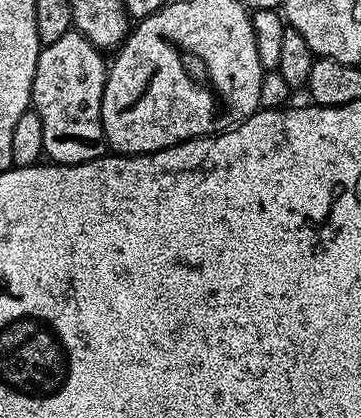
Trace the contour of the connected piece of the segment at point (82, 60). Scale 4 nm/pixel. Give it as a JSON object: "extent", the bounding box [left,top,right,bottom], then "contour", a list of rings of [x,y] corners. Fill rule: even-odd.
{"extent":[32,31,108,165],"contour":[[[71,31],[65,33],[56,43],[41,46],[36,75],[32,83],[32,108],[40,115],[40,123],[44,127],[43,154],[51,162],[60,165],[79,165],[103,156],[107,152],[106,136],[102,130],[102,96],[108,72],[107,62],[102,62],[103,54],[83,33]]]}

